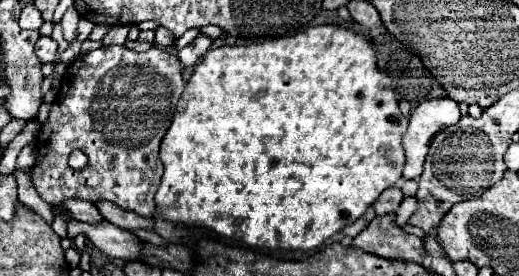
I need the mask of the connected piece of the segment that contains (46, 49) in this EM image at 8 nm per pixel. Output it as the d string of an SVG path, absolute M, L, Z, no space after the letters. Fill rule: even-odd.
M41 36L35 44L35 54L39 56L41 62L55 62L55 52L57 52L57 42L51 36Z

